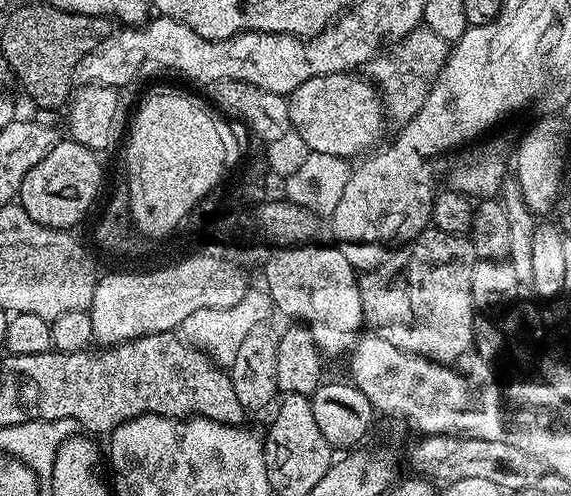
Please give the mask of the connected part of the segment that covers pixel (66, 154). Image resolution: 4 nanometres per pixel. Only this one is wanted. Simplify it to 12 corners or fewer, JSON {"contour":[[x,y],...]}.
{"contour":[[56,142],[22,179],[18,203],[71,230],[100,193],[95,152]]}

